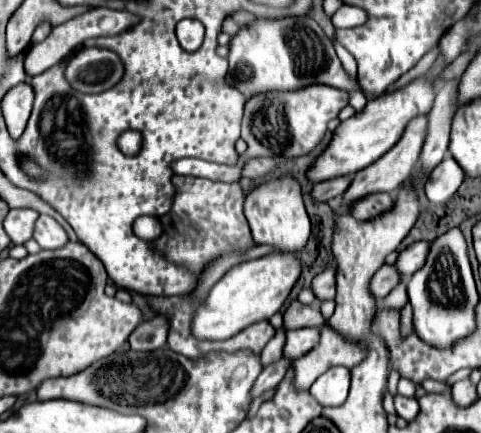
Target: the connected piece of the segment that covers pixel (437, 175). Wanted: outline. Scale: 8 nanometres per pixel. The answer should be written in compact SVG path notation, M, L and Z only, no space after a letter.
M447 154L447 158L431 172L429 182L425 184L425 194L431 202L447 202L457 192L463 180L465 180L465 172Z

